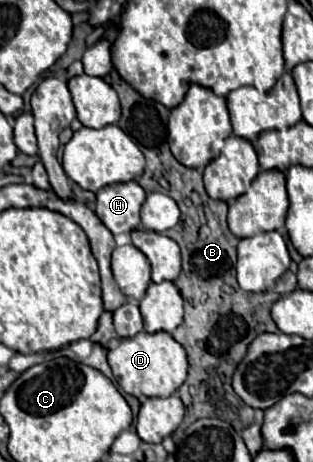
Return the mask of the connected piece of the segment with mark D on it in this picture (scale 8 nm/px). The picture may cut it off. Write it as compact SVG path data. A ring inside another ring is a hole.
M137 333L131 339L121 339L115 349L107 353L113 377L119 387L133 395L141 397L169 397L173 395L187 377L187 353L169 333Z

